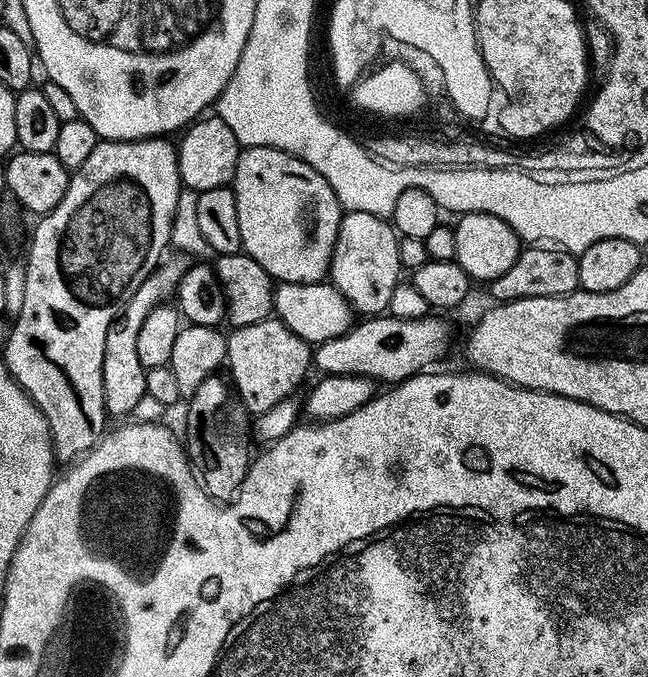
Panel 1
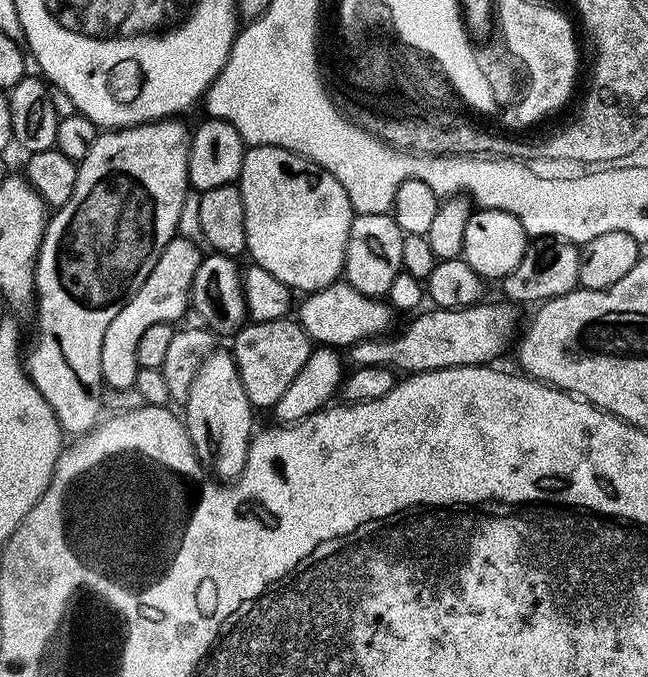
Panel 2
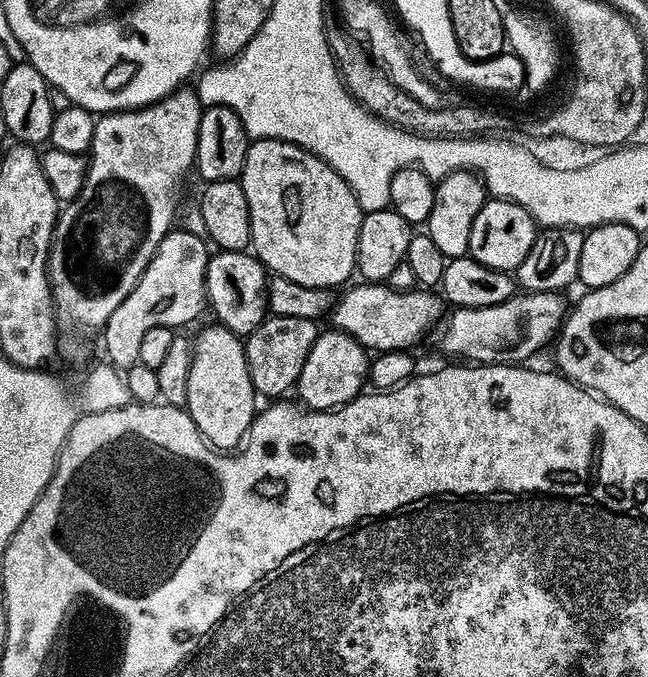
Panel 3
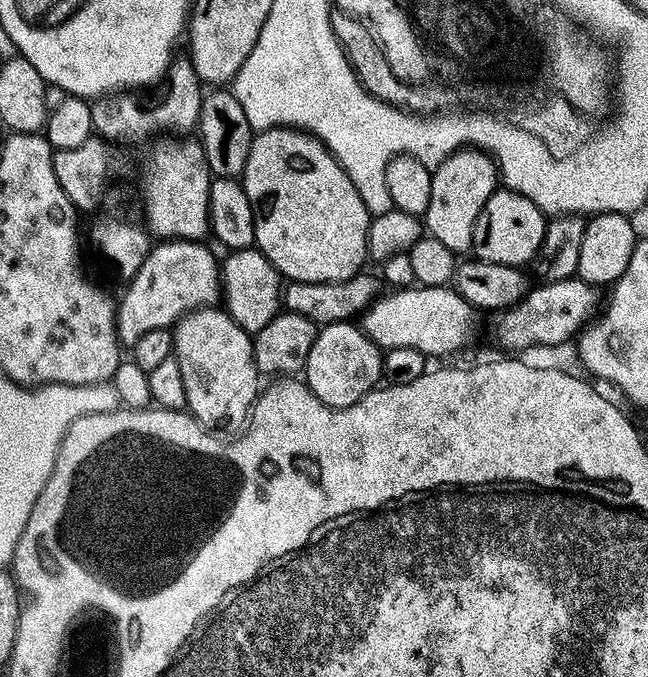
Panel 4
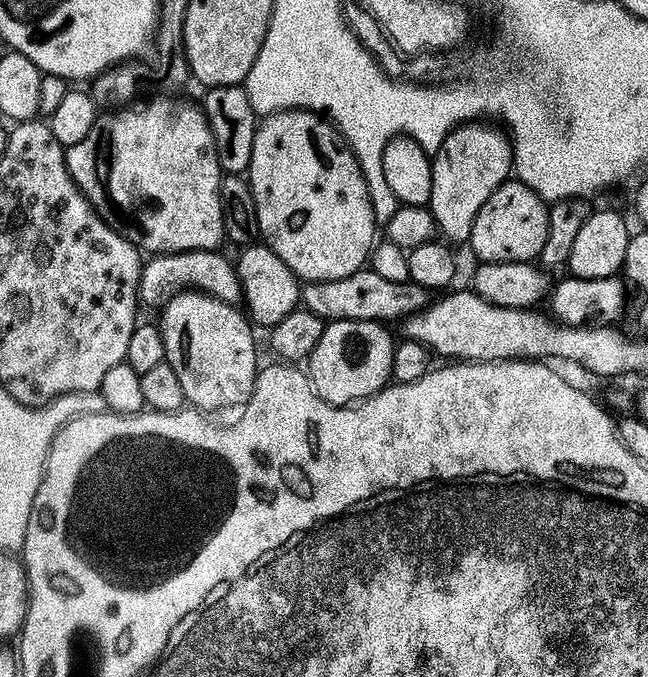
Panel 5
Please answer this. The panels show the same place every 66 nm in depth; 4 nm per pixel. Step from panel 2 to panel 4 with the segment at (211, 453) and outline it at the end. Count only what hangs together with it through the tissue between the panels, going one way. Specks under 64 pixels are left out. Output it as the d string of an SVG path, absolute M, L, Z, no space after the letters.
M216 306L198 308L176 321L172 351L186 385L187 411L201 424L243 425L247 421L262 388L262 373L256 368L252 342L250 333Z

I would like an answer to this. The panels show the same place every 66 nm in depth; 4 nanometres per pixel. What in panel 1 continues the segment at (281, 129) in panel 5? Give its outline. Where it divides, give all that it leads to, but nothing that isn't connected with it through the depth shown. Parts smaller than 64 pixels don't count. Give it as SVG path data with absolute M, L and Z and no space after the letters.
M254 146L241 151L230 187L238 202L238 230L242 230L242 249L250 258L254 258L254 262L258 262L258 266L262 266L262 270L271 274L273 281L318 284L329 275L342 209L334 190L330 190L330 182L326 182L318 170L289 152Z

